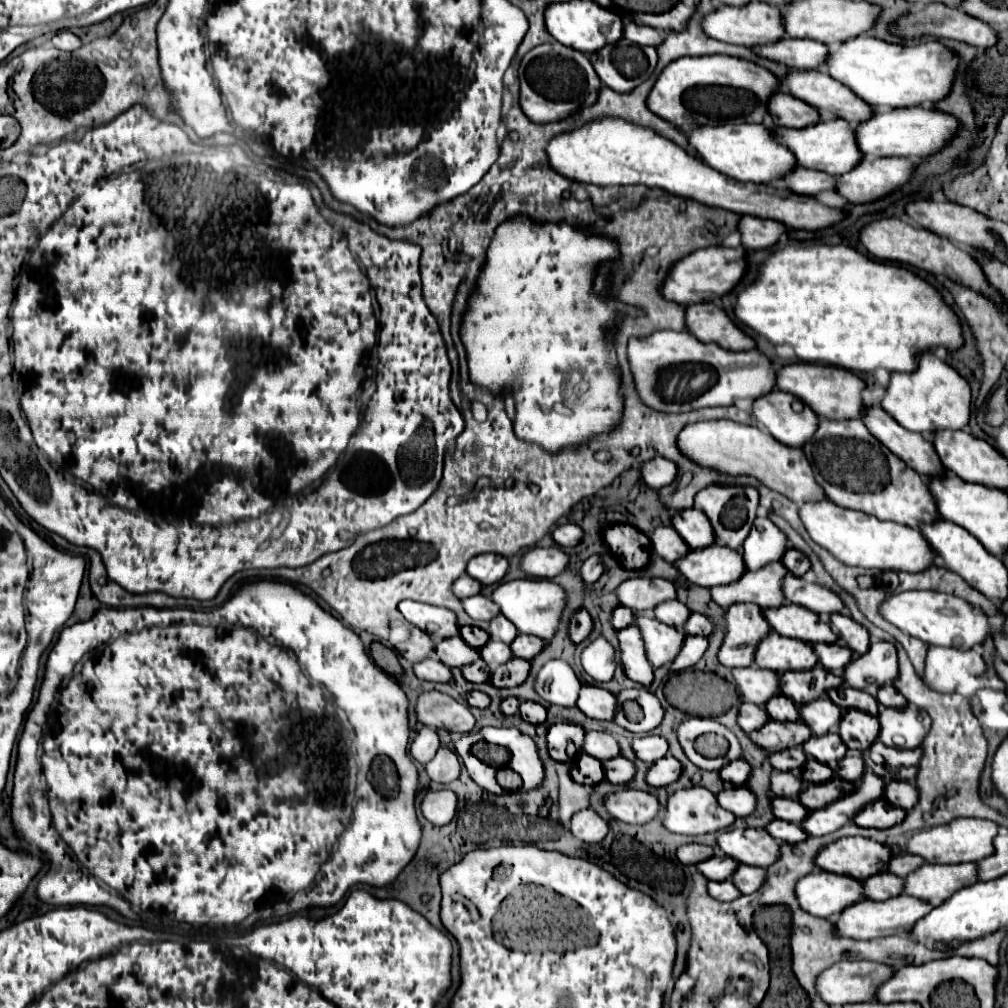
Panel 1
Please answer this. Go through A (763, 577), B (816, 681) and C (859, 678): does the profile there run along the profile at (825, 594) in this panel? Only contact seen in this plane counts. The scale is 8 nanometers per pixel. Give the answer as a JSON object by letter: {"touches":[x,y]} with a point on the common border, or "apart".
{"A":{"touches":[780,588]},"B":"apart","C":"apart"}

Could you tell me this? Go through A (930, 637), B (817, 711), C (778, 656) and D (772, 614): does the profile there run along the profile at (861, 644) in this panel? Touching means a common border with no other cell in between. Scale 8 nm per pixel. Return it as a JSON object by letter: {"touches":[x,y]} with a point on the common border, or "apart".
{"A":"apart","B":"apart","C":"apart","D":{"touches":[831,629]}}

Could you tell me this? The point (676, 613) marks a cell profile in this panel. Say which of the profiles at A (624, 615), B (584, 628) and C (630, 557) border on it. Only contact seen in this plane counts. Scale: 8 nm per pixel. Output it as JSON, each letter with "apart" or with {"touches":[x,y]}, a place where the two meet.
{"A":"apart","B":"apart","C":"apart"}

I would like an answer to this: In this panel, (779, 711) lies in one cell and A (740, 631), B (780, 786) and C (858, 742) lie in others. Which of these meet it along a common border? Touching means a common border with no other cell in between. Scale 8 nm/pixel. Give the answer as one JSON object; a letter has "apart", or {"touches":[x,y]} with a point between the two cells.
{"A":"apart","B":"apart","C":"apart"}

